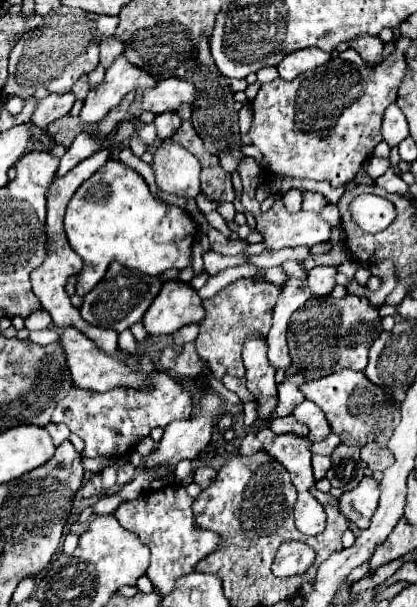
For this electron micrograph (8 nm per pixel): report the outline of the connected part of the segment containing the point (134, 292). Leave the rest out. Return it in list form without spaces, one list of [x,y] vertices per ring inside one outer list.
[[[111,262],[107,274],[103,276],[103,280],[89,292],[83,296],[83,304],[81,304],[81,316],[85,322],[91,322],[93,326],[103,326],[103,328],[111,328],[115,332],[123,332],[127,330],[131,324],[139,322],[145,314],[145,310],[151,306],[153,298],[159,294],[163,282],[161,278],[151,278],[143,272],[135,272],[135,270],[127,270],[117,262]]]

